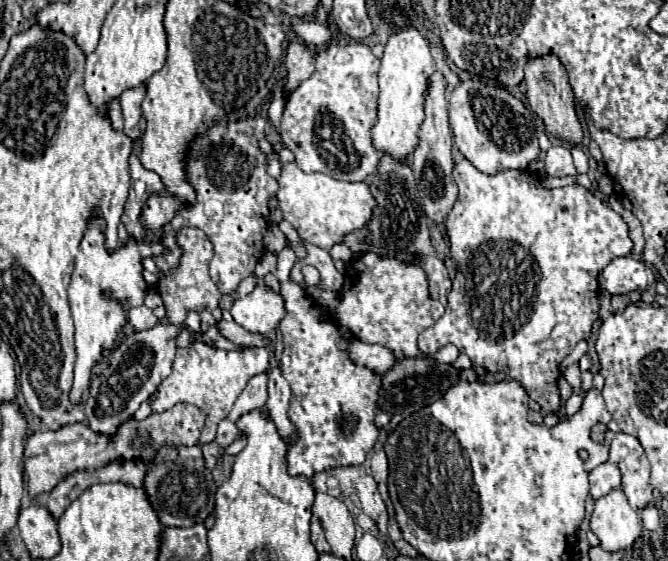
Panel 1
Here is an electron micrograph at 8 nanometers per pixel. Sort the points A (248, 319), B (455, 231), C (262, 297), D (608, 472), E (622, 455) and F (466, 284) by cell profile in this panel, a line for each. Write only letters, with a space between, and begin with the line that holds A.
A C
B F
D
E

